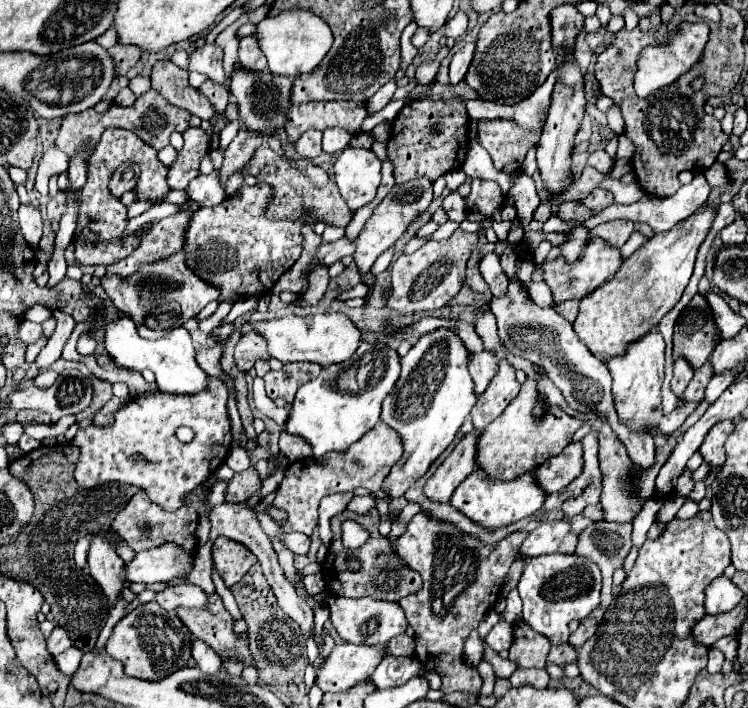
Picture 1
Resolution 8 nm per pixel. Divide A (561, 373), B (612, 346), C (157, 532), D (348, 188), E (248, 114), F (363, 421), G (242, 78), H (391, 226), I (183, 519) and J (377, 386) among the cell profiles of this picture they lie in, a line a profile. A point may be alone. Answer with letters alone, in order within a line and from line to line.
A
B
C I
D
E G
F J
H

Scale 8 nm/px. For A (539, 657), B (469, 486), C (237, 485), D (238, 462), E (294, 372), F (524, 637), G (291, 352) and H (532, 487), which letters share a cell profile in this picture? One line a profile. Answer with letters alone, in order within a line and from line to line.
A F
B H
C
D
E
G

